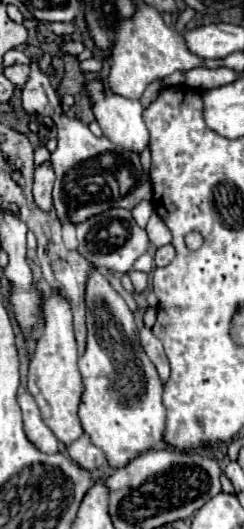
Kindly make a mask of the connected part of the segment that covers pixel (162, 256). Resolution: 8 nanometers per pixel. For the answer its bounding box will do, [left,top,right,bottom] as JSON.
[154,244,176,268]

